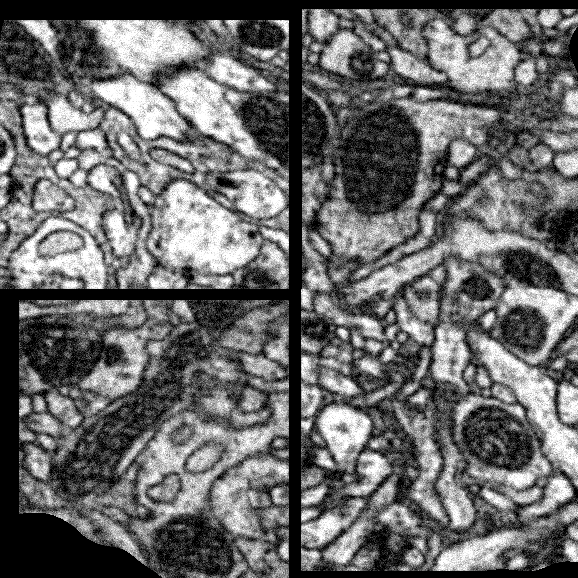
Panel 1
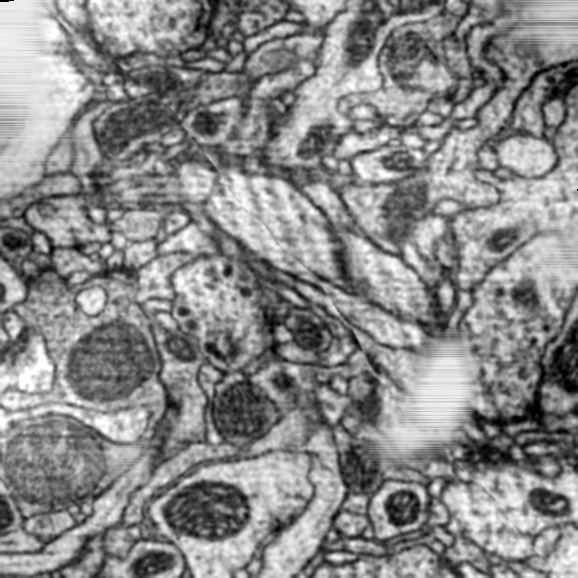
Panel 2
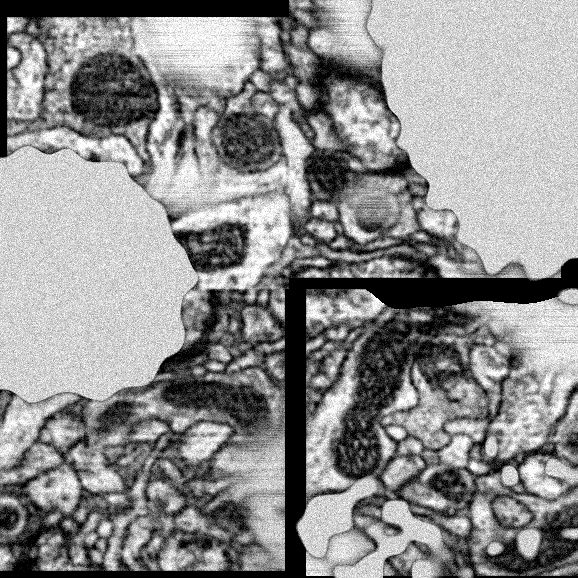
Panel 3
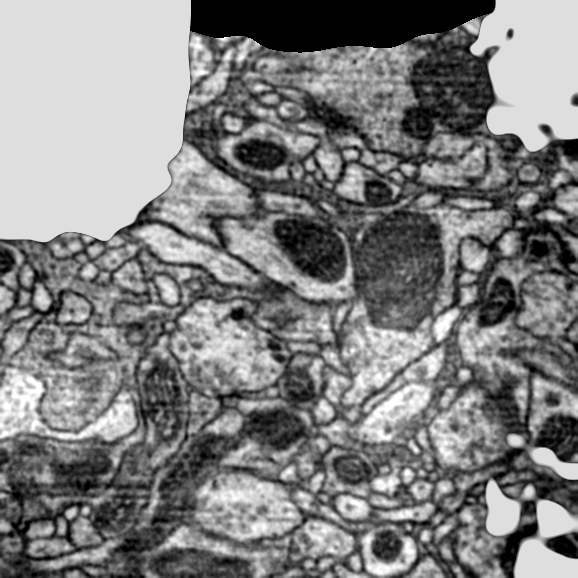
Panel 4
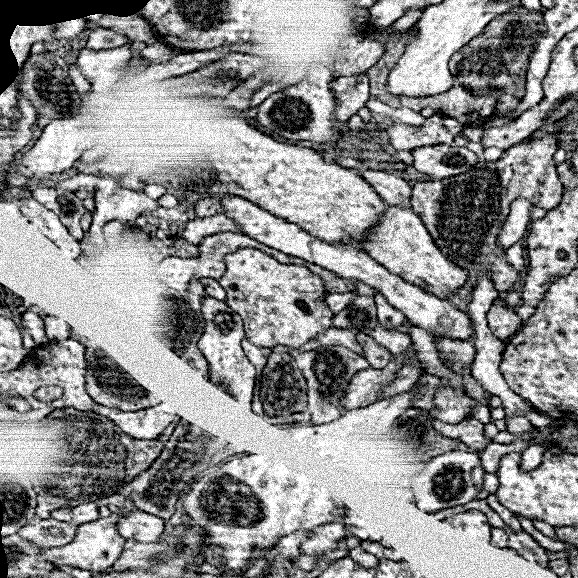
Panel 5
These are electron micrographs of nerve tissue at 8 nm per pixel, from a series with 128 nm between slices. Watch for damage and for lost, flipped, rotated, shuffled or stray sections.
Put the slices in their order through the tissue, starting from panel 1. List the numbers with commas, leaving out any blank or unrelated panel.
1, 4, 5, 2, 3

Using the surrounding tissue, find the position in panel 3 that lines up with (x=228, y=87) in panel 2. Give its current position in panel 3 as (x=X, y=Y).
(x=241, y=398)

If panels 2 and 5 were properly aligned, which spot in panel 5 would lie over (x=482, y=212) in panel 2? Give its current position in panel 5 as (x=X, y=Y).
(x=547, y=218)

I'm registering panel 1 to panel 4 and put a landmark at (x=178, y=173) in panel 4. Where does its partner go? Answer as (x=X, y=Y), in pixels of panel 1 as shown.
(x=160, y=43)

